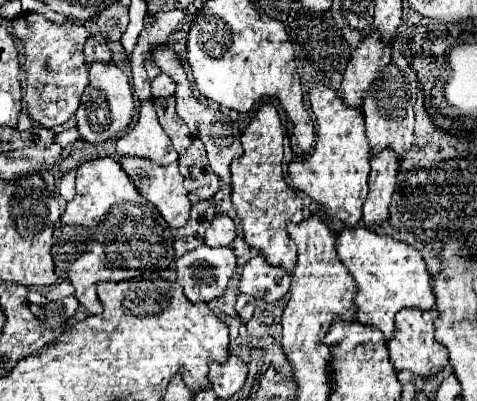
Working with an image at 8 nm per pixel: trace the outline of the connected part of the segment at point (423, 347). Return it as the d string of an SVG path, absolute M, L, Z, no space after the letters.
M415 307L409 309L401 309L395 315L395 335L387 341L387 349L391 355L391 363L397 371L411 371L415 375L427 377L433 375L437 371L441 371L447 365L447 349L435 341L433 337L433 319L437 317L437 311L421 311Z

